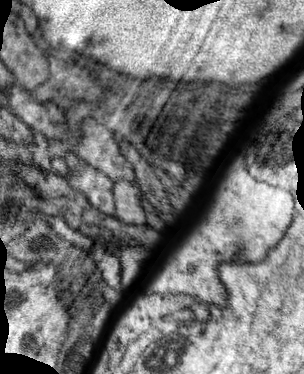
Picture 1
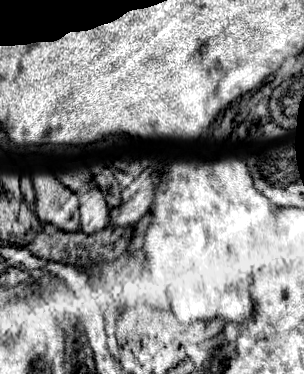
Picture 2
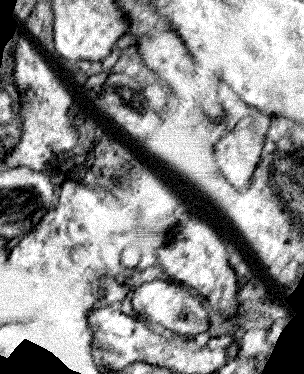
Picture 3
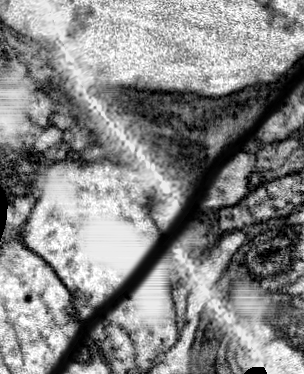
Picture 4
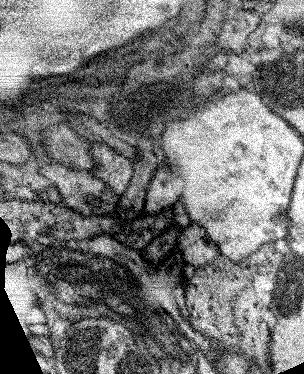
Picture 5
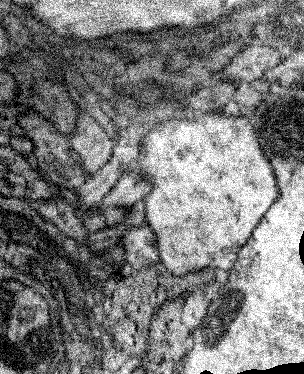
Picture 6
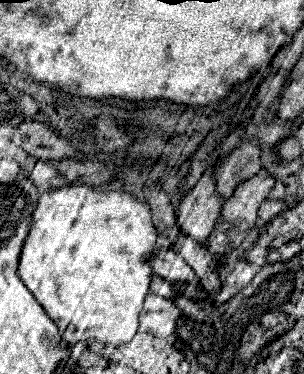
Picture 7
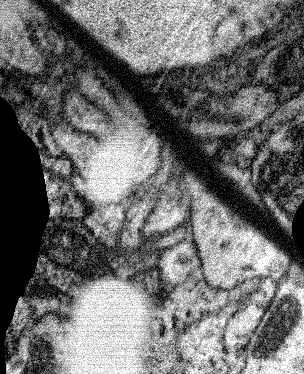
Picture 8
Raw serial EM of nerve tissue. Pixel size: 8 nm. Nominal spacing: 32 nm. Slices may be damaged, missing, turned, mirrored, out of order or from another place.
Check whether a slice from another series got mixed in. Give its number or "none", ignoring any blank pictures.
3

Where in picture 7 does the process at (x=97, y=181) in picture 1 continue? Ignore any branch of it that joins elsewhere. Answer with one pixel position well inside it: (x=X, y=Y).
(x=239, y=212)

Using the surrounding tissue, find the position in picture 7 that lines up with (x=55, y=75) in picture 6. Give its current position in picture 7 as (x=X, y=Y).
(x=231, y=142)

